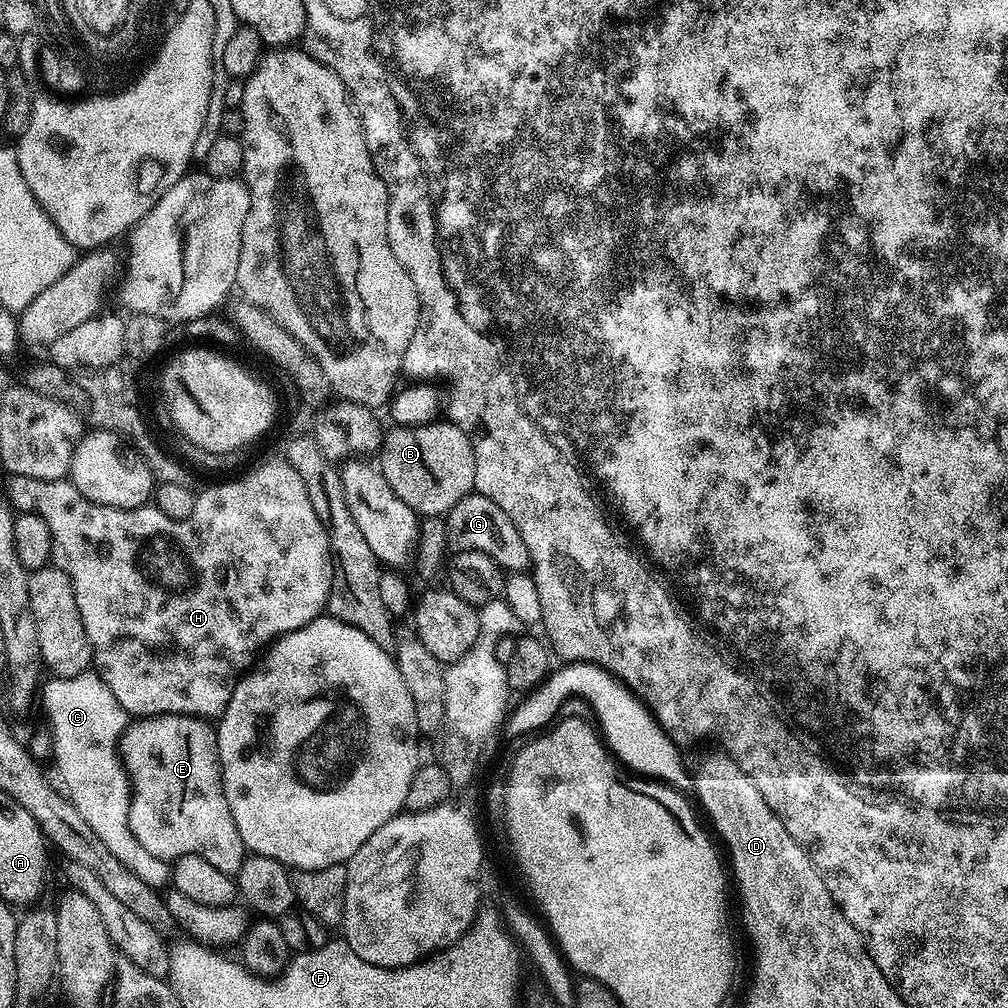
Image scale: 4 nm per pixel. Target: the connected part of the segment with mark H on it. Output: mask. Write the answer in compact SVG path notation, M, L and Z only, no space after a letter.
M287 459L268 460L265 464L258 465L253 472L246 473L241 480L232 480L229 484L216 484L213 488L206 489L204 493L201 491L194 502L194 514L190 514L190 518L186 518L185 520L166 518L166 514L162 514L154 506L145 506L143 508L111 508L110 506L95 504L86 499L73 486L71 479L68 478L63 480L39 480L38 478L9 475L7 479L8 494L6 494L6 500L8 504L17 513L36 512L42 518L42 522L46 522L46 526L50 528L50 542L52 543L51 563L55 567L61 568L70 578L70 586L74 586L74 602L78 602L78 614L82 614L82 626L86 626L86 638L92 647L94 670L102 678L102 682L106 682L106 686L110 686L111 692L114 693L114 698L118 698L118 702L123 706L124 711L128 713L129 717L143 718L145 716L165 716L166 714L182 714L183 716L199 716L201 718L219 718L223 716L226 706L232 697L232 691L240 681L241 675L247 673L253 667L254 661L261 655L262 650L267 649L273 640L278 640L286 633L306 626L311 620L317 620L328 607L328 595L332 589L332 573L334 571L332 551L328 545L328 530L325 521L323 519L320 521L320 516L316 513L315 506L312 505L312 496L308 493L308 488L310 488L309 481L304 479L301 472L294 470L294 466L290 466Z

